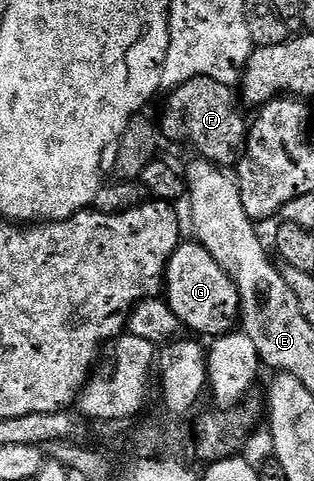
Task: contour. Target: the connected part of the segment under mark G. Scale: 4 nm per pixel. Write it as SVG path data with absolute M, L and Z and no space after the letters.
M196 240L183 241L176 252L172 252L166 265L164 301L186 330L207 334L210 340L231 333L240 318L236 284L228 272L224 272L224 268L212 260L212 252L208 252Z

